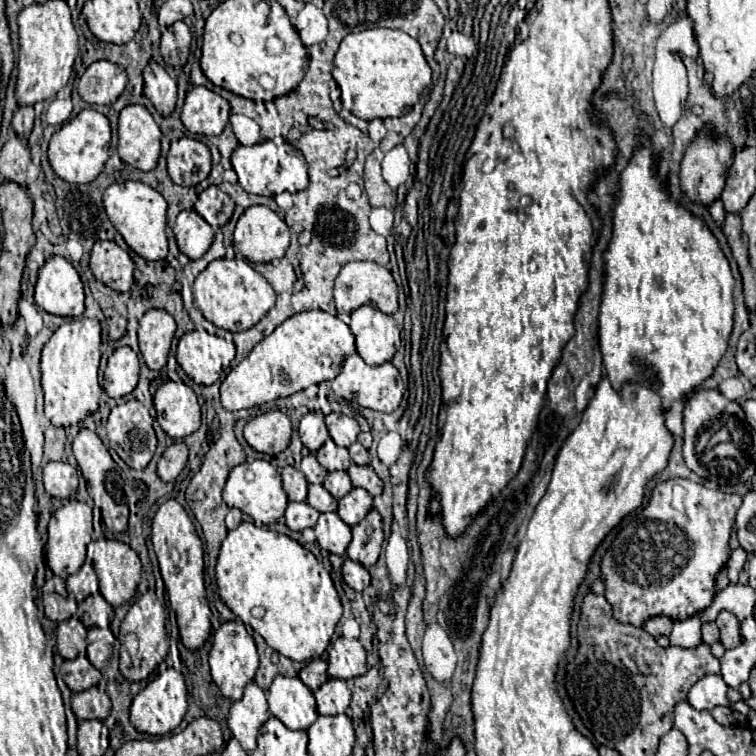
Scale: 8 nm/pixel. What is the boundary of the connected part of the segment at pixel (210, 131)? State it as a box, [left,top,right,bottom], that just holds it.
[182,87,230,135]

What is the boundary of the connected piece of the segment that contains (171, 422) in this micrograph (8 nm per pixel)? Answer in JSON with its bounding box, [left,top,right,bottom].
[154,381,200,439]

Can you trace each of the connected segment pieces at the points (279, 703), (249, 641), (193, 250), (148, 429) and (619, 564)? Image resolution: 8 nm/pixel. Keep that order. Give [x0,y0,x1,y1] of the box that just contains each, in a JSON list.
[[266,675,318,729],[210,621,258,701],[174,211,214,259],[106,399,156,469],[600,479,742,627]]

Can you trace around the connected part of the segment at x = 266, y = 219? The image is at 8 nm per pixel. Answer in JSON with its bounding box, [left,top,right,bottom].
[234,205,288,263]

